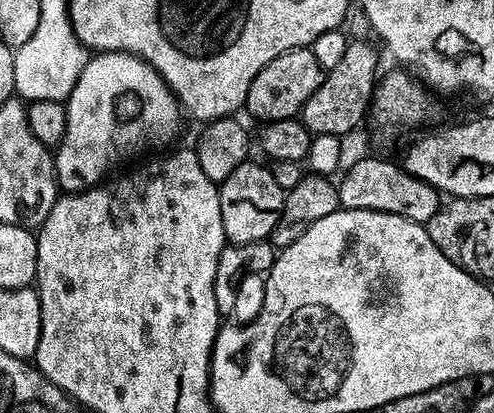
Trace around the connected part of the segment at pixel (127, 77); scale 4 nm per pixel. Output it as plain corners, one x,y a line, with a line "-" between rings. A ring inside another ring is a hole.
97,53
90,56
89,62
83,67
83,75
79,75
69,100
65,102
65,110
67,131
61,144
56,146
53,159
58,186
65,193
81,193
84,189
92,189
93,186
102,184
114,172
112,169
116,165
121,165
148,149
164,150
172,146
172,141
181,129
181,117
183,118
177,96
161,78
159,71
155,71
155,67
133,53

